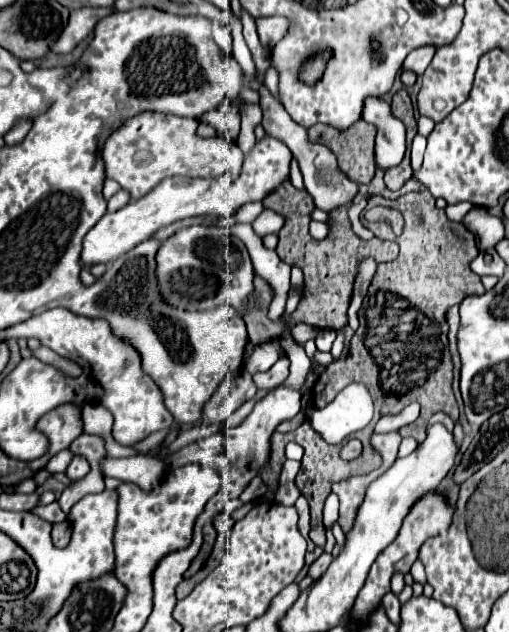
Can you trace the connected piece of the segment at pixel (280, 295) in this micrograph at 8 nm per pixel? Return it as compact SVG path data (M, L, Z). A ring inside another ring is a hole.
M249 223L233 225L233 227L229 227L229 231L235 237L245 241L255 271L273 287L275 299L273 299L273 303L269 307L269 317L271 319L279 319L283 315L283 311L285 311L285 301L287 301L287 293L289 293L291 267L287 263L283 263L277 257L275 251L269 251L269 249L263 247L261 237L253 231L253 227Z

